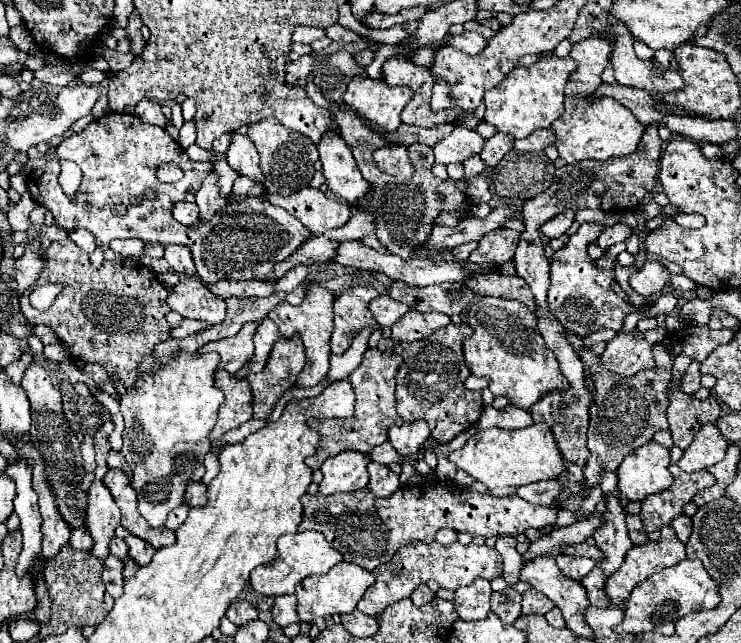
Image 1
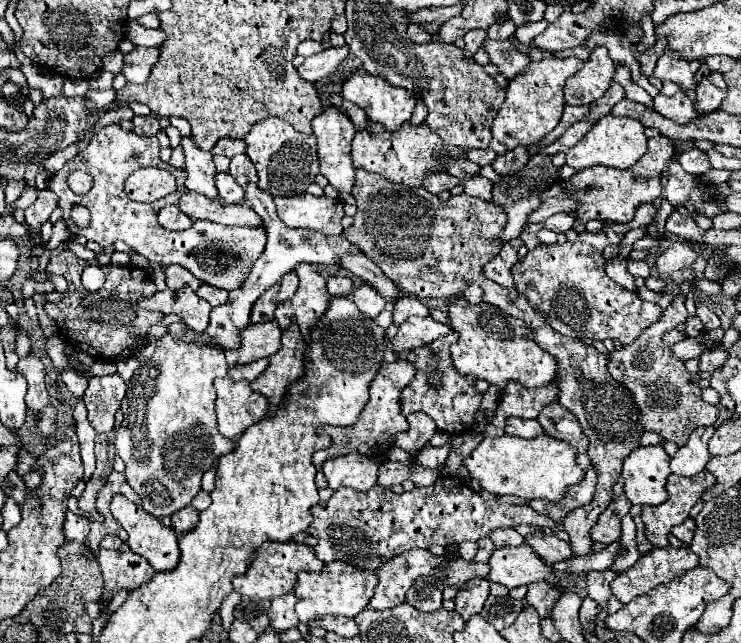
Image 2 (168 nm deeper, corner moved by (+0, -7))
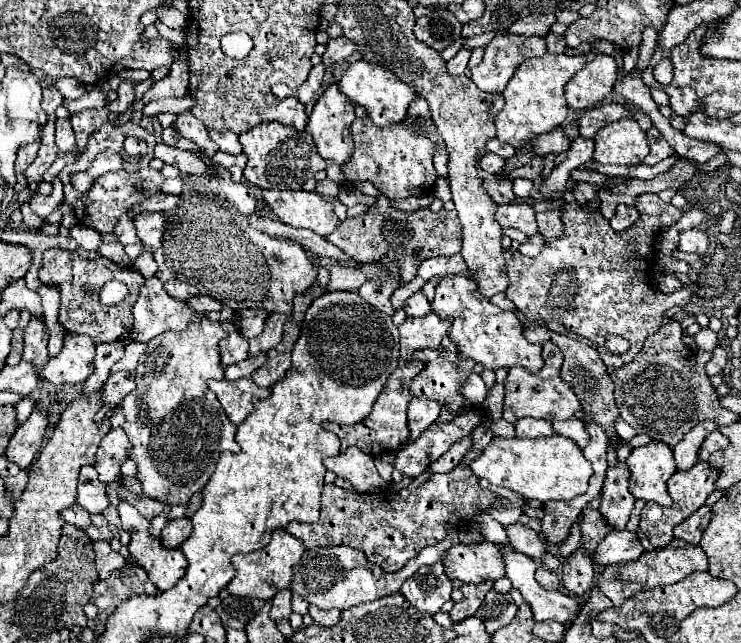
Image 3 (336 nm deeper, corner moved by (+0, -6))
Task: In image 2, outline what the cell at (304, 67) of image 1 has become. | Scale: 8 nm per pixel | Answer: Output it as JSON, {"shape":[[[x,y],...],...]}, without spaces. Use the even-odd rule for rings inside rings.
{"shape":[[[344,45],[344,47],[330,47],[330,49],[324,49],[318,55],[306,57],[304,63],[298,67],[298,73],[306,81],[316,83],[316,81],[332,75],[346,57],[348,57],[348,45]]]}

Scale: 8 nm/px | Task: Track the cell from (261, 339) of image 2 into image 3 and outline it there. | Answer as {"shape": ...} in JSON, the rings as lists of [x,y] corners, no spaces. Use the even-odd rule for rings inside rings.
{"shape":[[[270,314],[268,320],[266,320],[266,326],[264,326],[264,332],[256,338],[250,340],[250,354],[260,354],[260,352],[266,352],[270,348],[274,348],[282,336],[284,336],[284,322],[288,320],[290,316],[288,314]]]}

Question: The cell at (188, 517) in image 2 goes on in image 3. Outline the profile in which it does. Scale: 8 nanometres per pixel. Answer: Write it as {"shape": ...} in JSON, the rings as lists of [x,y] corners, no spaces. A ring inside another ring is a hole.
{"shape":[[[184,516],[184,518],[168,520],[160,538],[166,548],[178,548],[190,536],[190,532],[192,532],[192,522],[188,516]]]}

